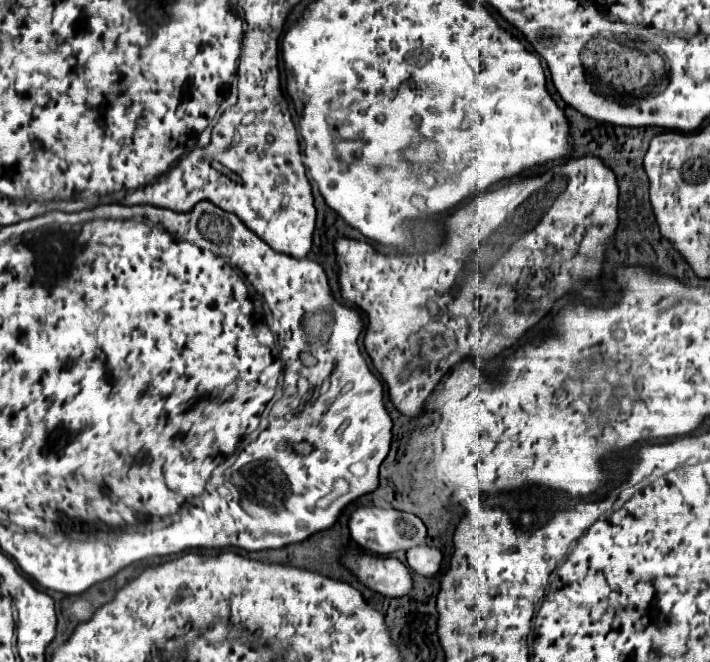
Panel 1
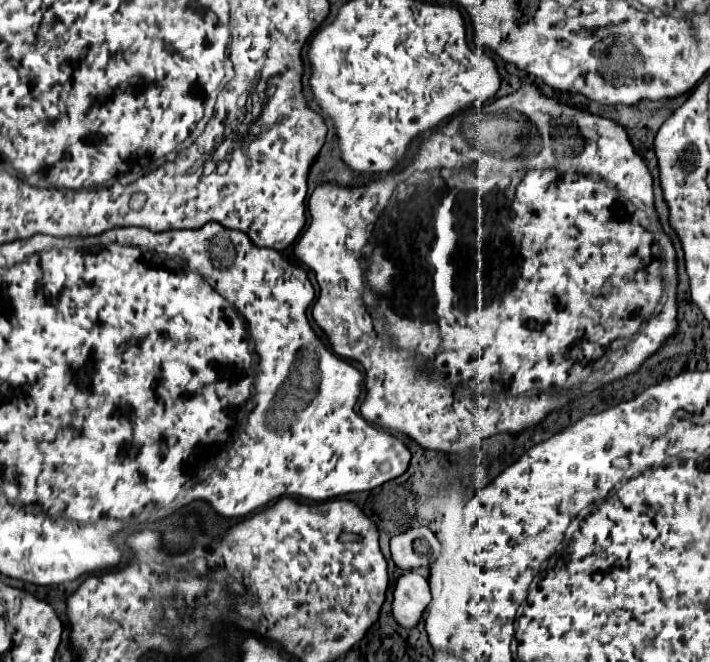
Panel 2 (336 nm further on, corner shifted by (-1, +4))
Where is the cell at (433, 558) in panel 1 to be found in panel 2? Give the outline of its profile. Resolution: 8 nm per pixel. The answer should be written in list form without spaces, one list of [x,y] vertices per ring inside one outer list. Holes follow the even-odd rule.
[[[407,570],[397,580],[393,598],[395,598],[393,600],[393,616],[395,616],[395,620],[401,626],[411,628],[411,626],[415,626],[419,622],[423,610],[431,602],[429,584],[417,570]]]

